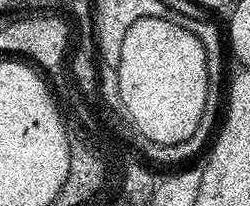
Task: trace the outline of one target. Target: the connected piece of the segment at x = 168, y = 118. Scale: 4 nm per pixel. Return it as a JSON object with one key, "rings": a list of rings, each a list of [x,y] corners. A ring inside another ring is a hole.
{"rings":[[[139,18],[139,22],[127,30],[127,38],[123,38],[118,78],[119,94],[131,122],[152,144],[187,142],[187,138],[195,134],[207,102],[207,62],[203,42],[199,42],[191,30],[182,30],[175,26],[175,22],[167,22],[163,18]]]}

